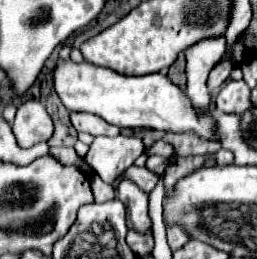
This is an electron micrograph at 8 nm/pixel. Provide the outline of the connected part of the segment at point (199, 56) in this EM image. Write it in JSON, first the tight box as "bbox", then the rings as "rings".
{"bbox":[186,37,226,114],"rings":[[[206,37],[190,45],[186,55],[186,75],[188,75],[188,97],[199,114],[207,111],[210,105],[210,91],[206,87],[208,73],[226,53],[226,37]]]}

